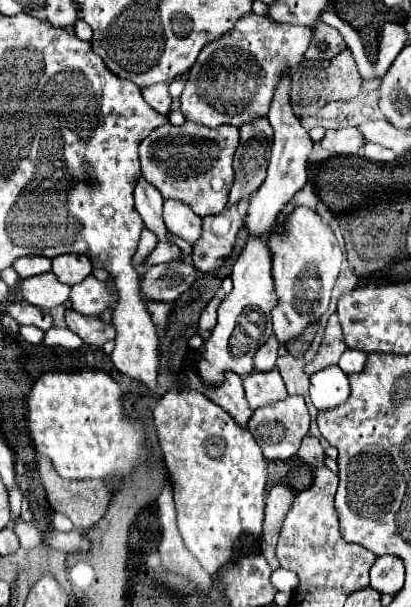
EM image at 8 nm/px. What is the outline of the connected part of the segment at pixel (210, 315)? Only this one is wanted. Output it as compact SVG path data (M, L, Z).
M212 298L208 302L208 306L205 306L200 314L200 320L198 320L198 328L200 330L212 330L214 324L216 324L216 308L220 304L220 298Z

